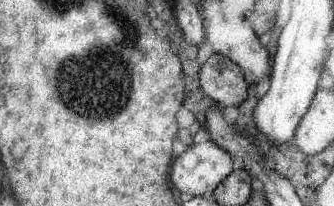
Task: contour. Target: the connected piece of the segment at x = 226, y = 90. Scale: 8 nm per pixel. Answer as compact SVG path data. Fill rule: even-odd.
M218 53L212 54L199 68L202 90L220 109L238 108L247 99L248 84L244 77L244 71L233 59Z

